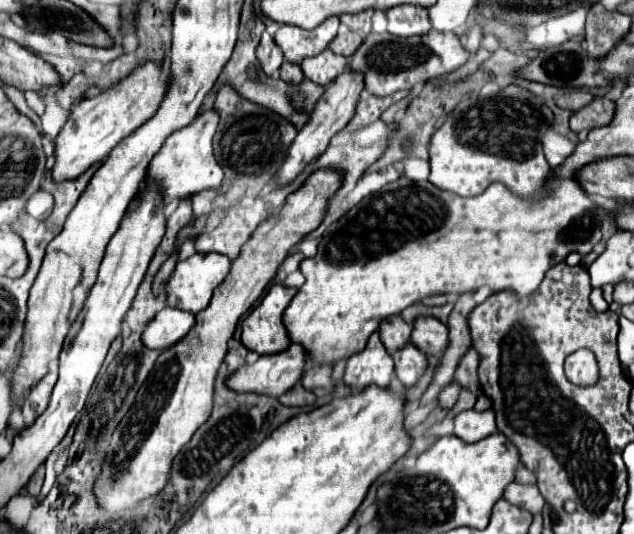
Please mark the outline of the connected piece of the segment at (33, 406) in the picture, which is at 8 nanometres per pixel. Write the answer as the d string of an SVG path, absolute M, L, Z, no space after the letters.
M50 369L48 375L44 379L40 379L32 387L32 391L28 393L28 397L24 399L24 403L22 403L22 415L24 415L24 423L26 425L34 423L34 419L46 411L48 401L50 401L50 393L52 393L52 387L54 387L56 379L58 379L56 369Z

